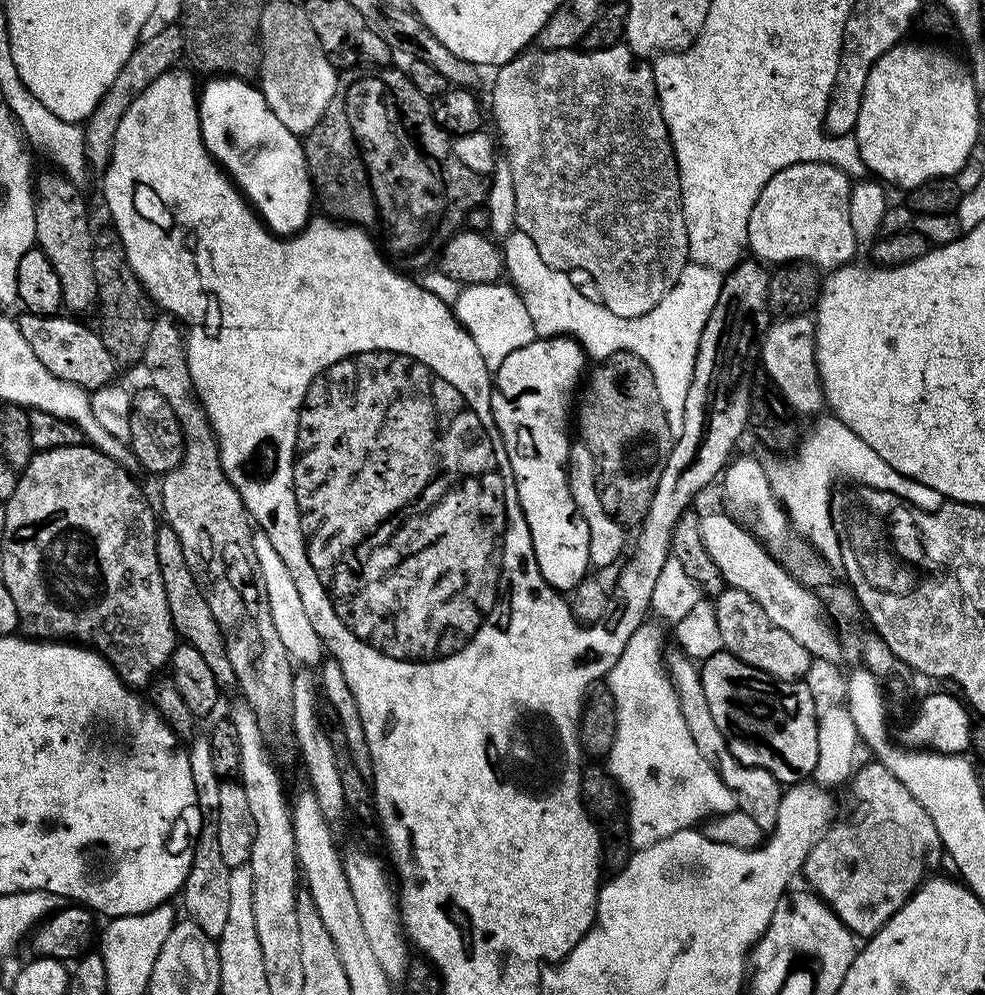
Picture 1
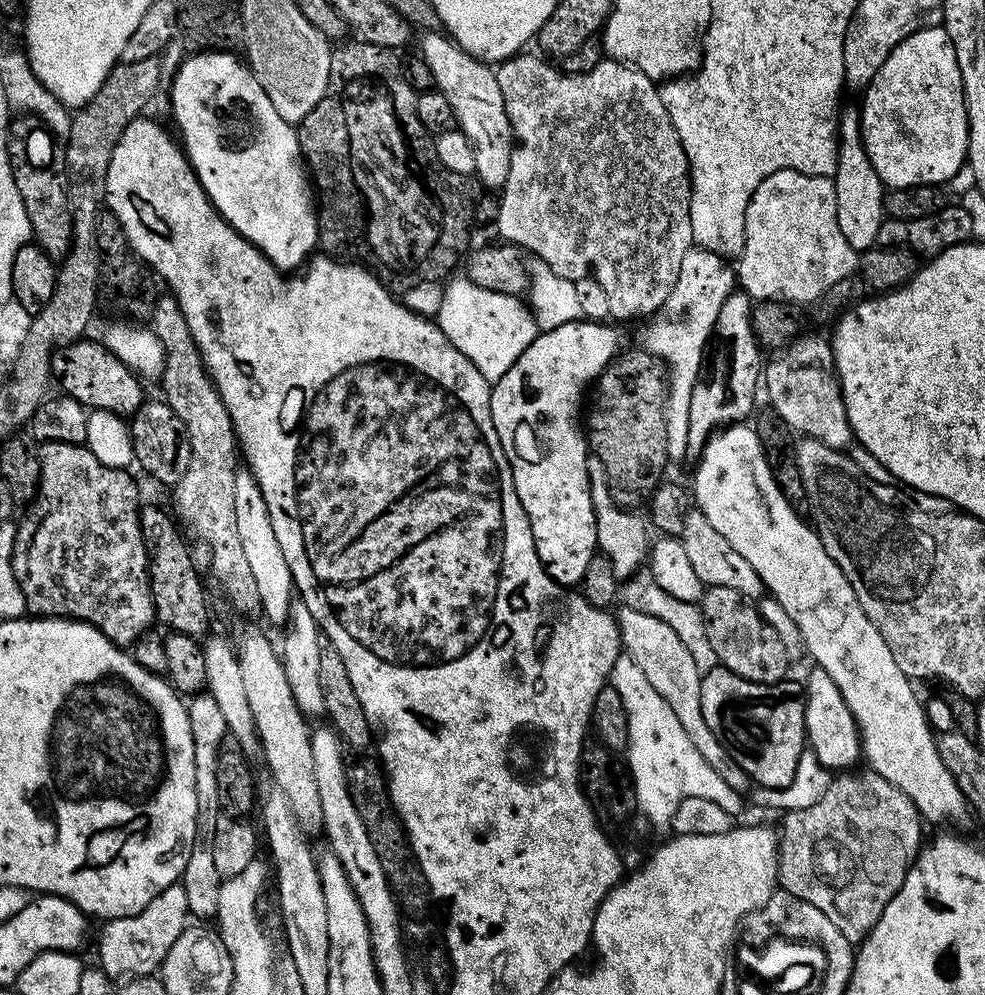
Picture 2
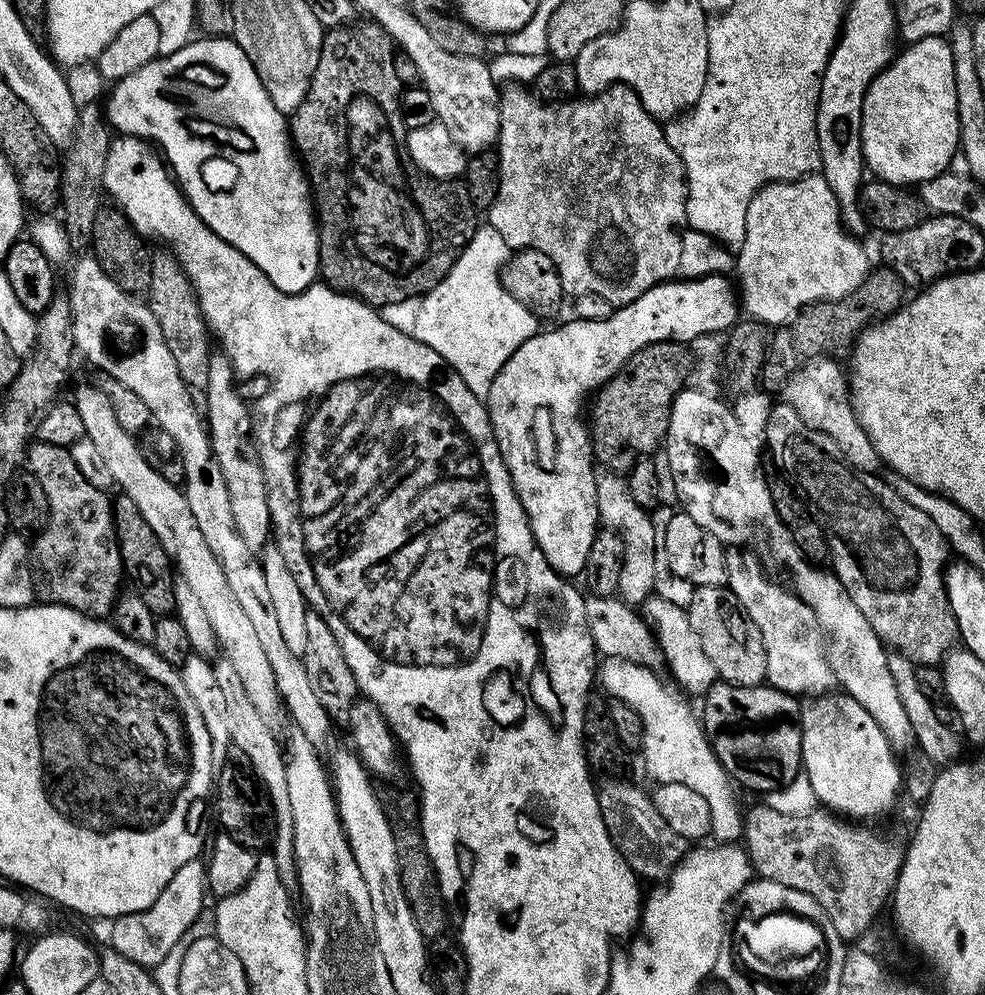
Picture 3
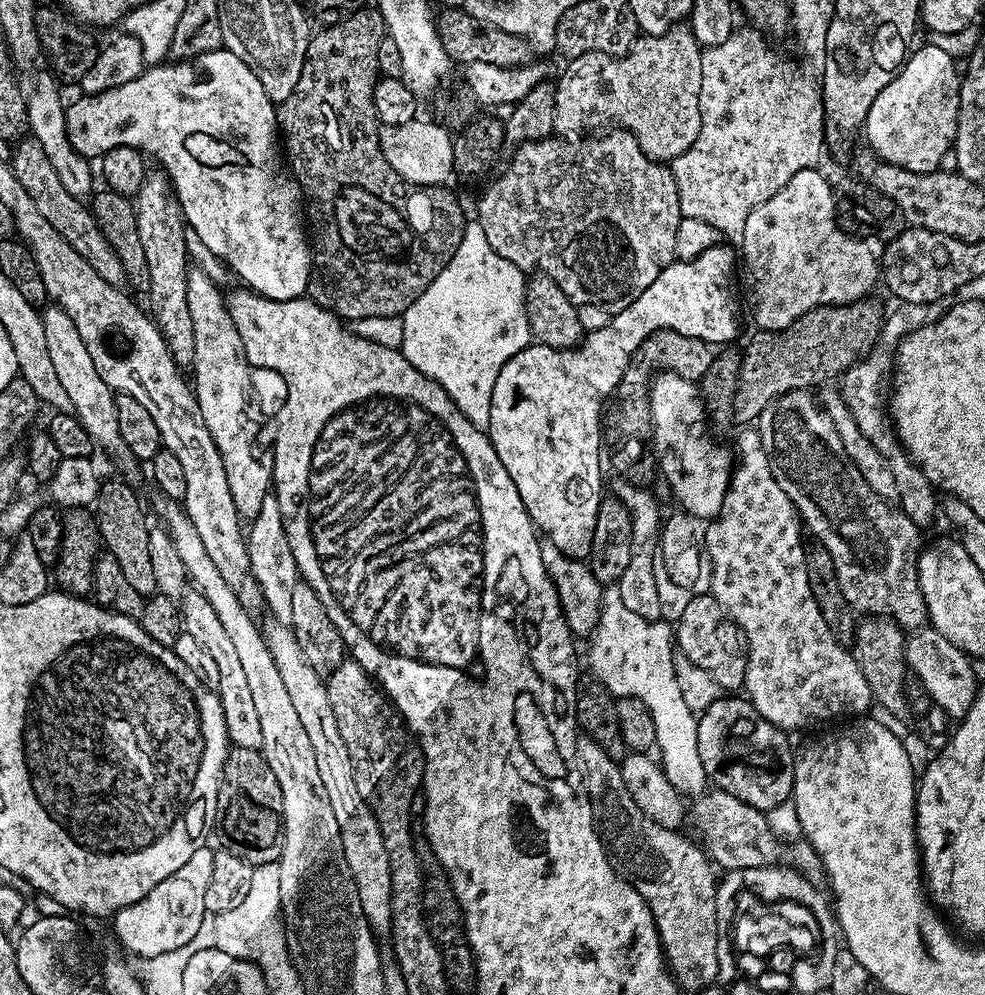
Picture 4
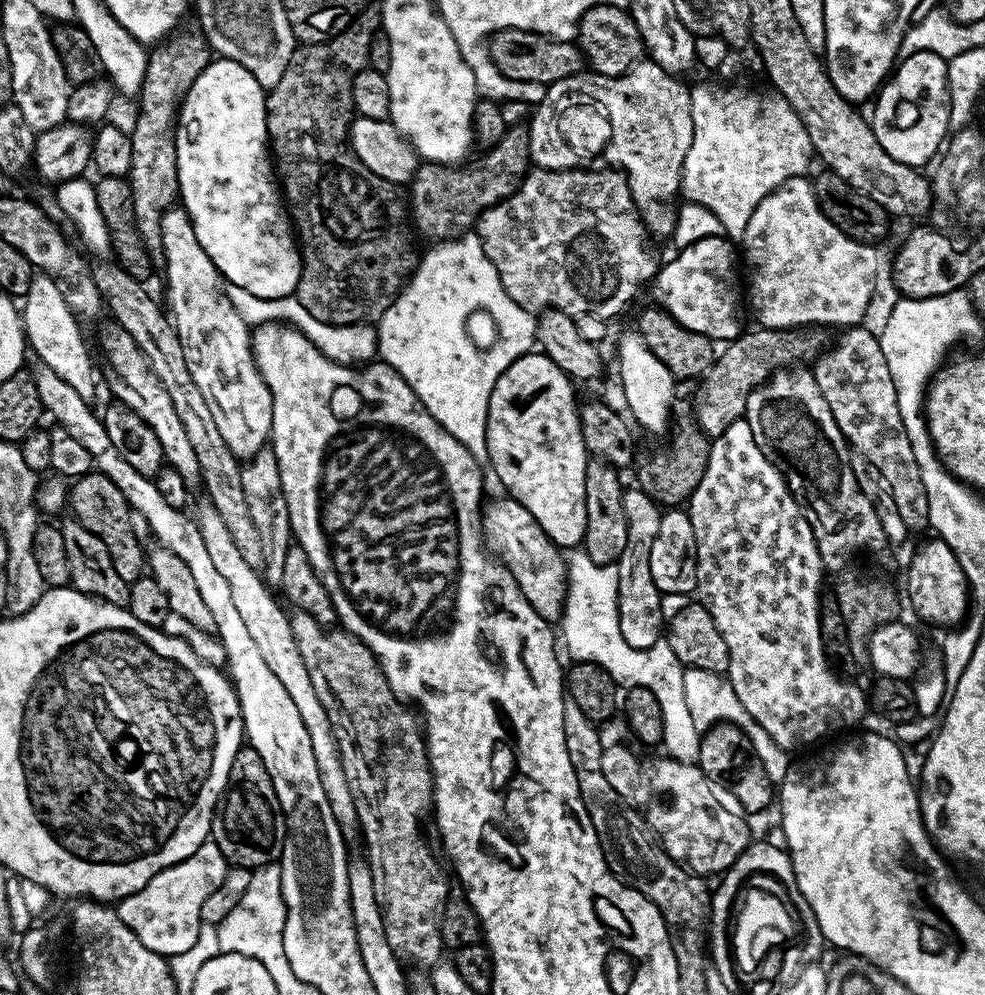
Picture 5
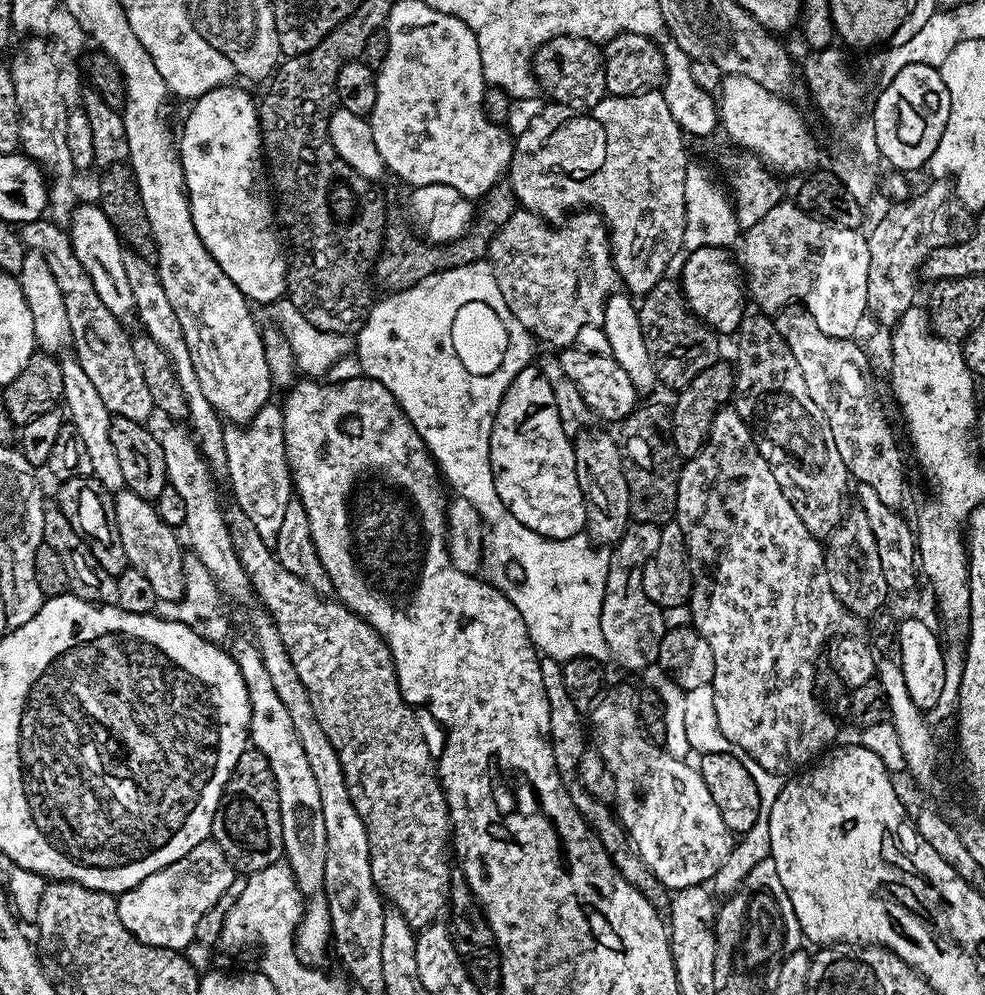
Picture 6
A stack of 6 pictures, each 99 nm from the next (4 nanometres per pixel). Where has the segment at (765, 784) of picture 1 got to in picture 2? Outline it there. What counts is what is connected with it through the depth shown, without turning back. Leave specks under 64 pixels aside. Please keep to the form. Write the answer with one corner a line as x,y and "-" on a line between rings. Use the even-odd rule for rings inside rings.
621,605
617,611
617,624
621,647
640,670
646,675
646,680
654,690
666,699
667,705
678,717
678,722
682,725
682,730
690,737
690,742
694,743
694,748
698,754
710,762
714,770
718,770
723,781
726,782
735,792
744,794
751,787
751,780
740,766
729,756
725,746
713,734
713,731
706,724
702,717
701,706
701,678
702,673
695,665
694,658
691,657
690,650
681,641
678,634
674,632
666,622
661,622
658,618
653,618
650,614
643,614
632,607

